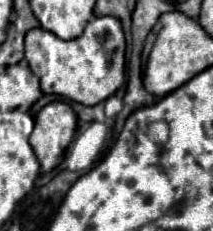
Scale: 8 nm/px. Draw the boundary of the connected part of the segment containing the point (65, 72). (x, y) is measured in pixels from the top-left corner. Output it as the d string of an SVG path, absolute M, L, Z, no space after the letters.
M100 16L88 22L80 38L62 40L44 28L32 28L26 34L26 62L40 78L44 94L58 94L84 106L96 106L112 96L124 84L126 38L118 18Z

